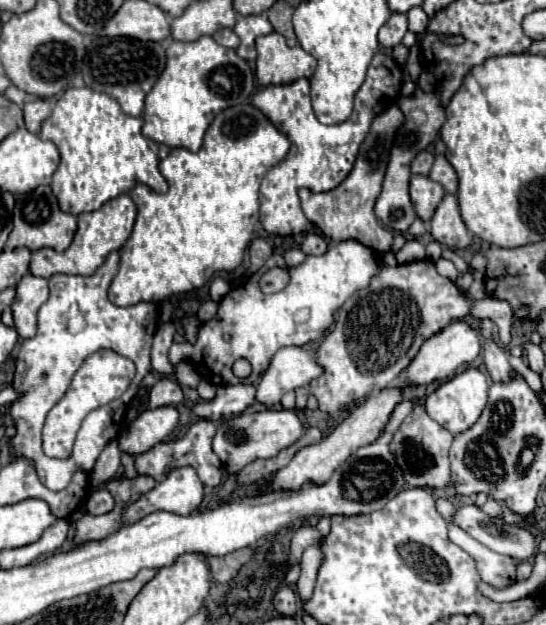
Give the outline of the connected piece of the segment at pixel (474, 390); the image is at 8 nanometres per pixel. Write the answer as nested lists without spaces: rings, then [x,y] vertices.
[[[467,368],[459,374],[455,374],[445,384],[441,384],[437,390],[433,390],[425,398],[425,410],[435,422],[439,422],[451,434],[461,434],[461,432],[469,430],[481,416],[483,408],[487,406],[487,392],[489,392],[487,376],[479,368]]]

